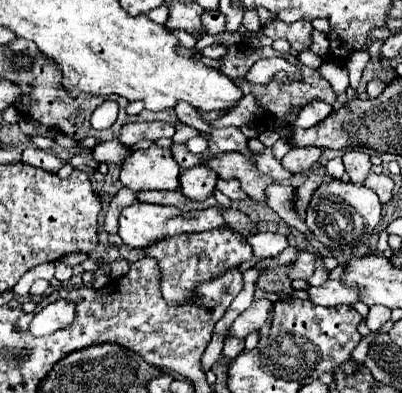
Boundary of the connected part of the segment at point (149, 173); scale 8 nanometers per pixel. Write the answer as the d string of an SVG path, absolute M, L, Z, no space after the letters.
M154 144L146 150L132 150L132 154L122 164L120 182L130 190L178 190L180 186L178 176L180 176L180 166L174 160L172 150Z

